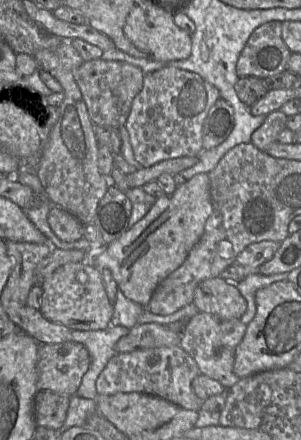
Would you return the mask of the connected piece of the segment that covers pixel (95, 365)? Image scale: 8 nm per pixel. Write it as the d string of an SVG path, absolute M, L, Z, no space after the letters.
M109 326L104 330L72 330L70 339L83 344L90 355L90 366L84 374L76 395L96 400L96 380L108 361L117 354L115 345L118 340L129 333L124 326Z

